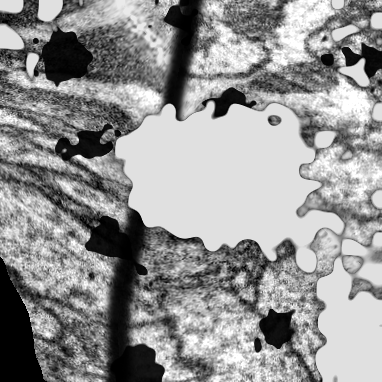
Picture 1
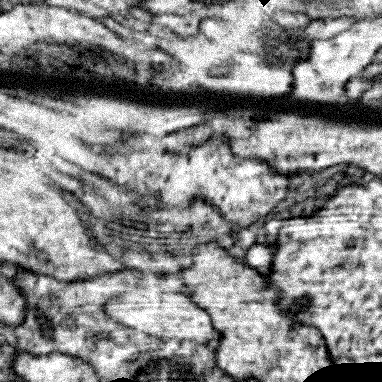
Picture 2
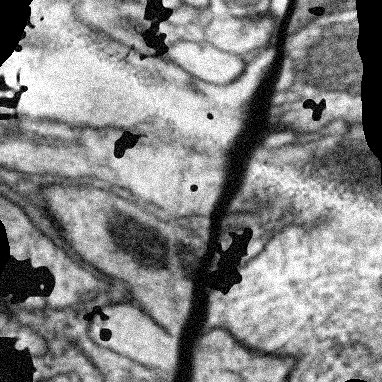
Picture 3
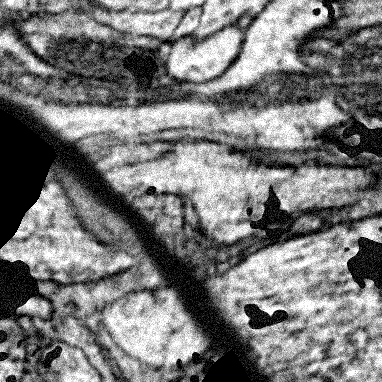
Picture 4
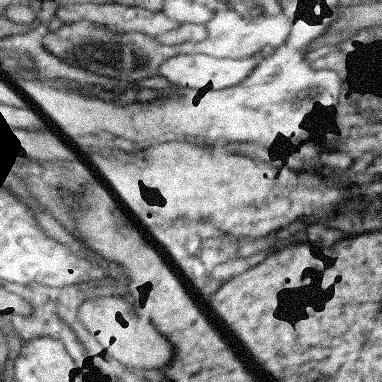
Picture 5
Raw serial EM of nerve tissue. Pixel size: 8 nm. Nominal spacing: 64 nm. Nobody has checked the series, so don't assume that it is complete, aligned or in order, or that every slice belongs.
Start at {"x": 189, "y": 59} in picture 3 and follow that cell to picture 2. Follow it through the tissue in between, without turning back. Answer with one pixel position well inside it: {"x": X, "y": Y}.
{"x": 237, "y": 78}

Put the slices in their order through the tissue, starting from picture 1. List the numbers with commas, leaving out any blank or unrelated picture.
1, 2, 4, 5, 3

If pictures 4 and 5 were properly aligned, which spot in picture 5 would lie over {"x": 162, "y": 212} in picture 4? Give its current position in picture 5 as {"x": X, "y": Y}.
{"x": 175, "y": 226}

